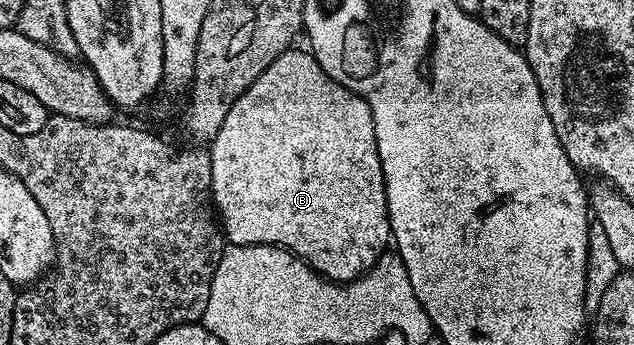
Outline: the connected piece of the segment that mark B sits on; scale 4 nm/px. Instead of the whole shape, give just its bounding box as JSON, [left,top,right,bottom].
[211,47,391,283]

